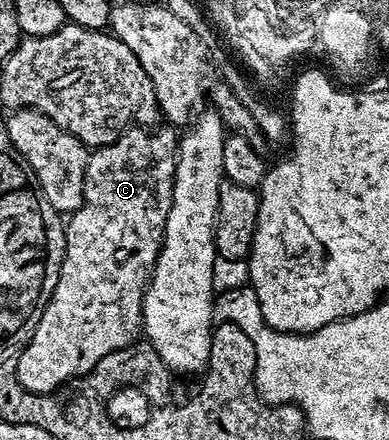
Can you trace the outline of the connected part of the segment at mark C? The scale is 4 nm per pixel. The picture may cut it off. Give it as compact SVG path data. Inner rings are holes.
M134 124L128 130L123 131L111 144L98 146L90 153L89 163L85 169L85 203L68 215L65 228L65 255L59 272L59 280L55 284L49 303L43 308L39 324L29 335L23 349L17 356L17 378L21 382L21 387L25 390L30 390L36 394L52 394L60 391L64 382L70 381L69 383L72 383L74 380L82 378L84 374L92 374L95 364L98 364L103 356L115 352L116 349L127 348L128 345L142 337L141 305L145 303L145 290L149 287L149 277L153 275L153 265L157 263L157 257L161 251L161 241L165 235L165 225L167 224L167 212L171 212L173 181L175 180L175 168L177 167L179 134L176 129L165 129L169 130L152 130Z

